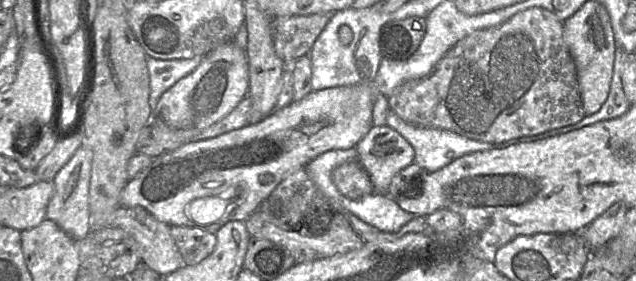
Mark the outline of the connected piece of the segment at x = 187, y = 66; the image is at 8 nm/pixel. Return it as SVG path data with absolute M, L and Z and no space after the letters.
M204 55L191 59L162 60L147 57L150 77L149 104L154 113L160 97L179 80L191 74L202 62Z

